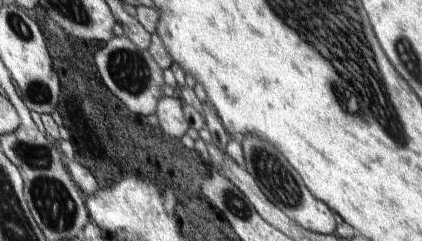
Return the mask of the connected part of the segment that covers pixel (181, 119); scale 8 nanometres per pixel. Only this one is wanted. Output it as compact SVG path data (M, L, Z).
M165 97L157 106L156 117L160 127L172 138L181 138L192 127L185 115L185 106L181 97Z

